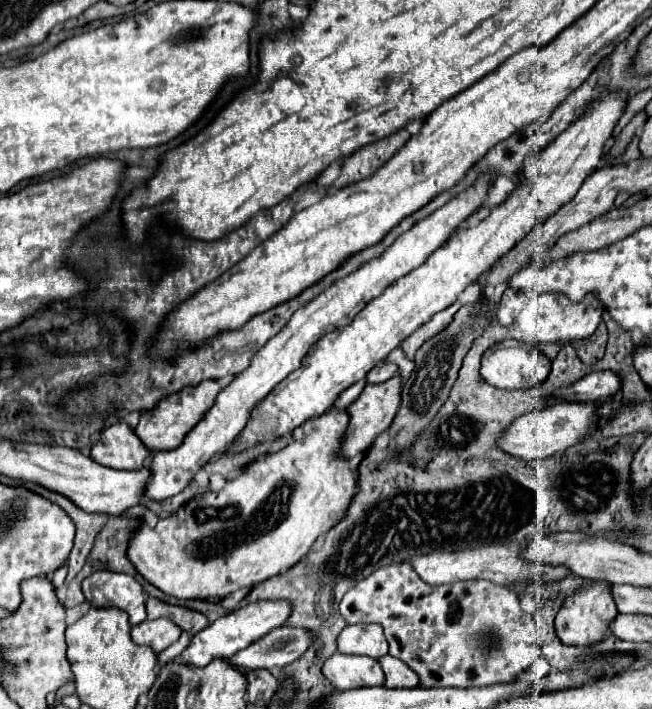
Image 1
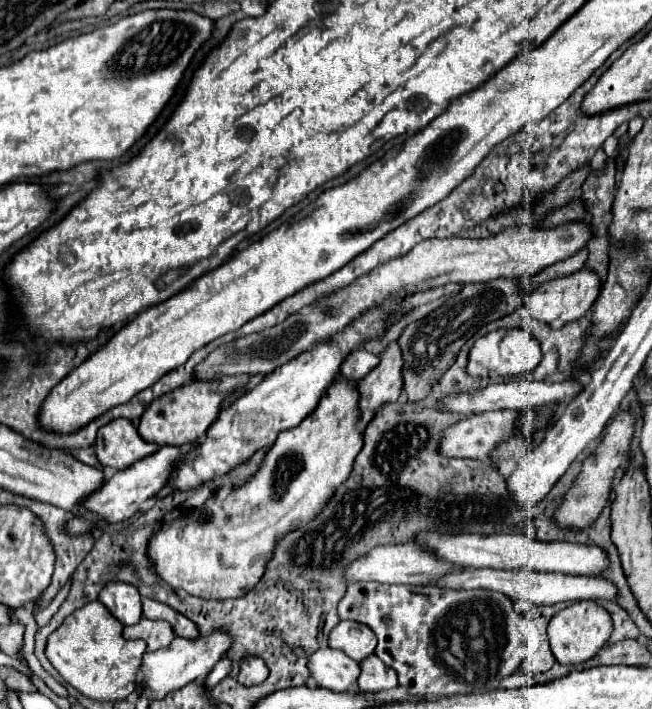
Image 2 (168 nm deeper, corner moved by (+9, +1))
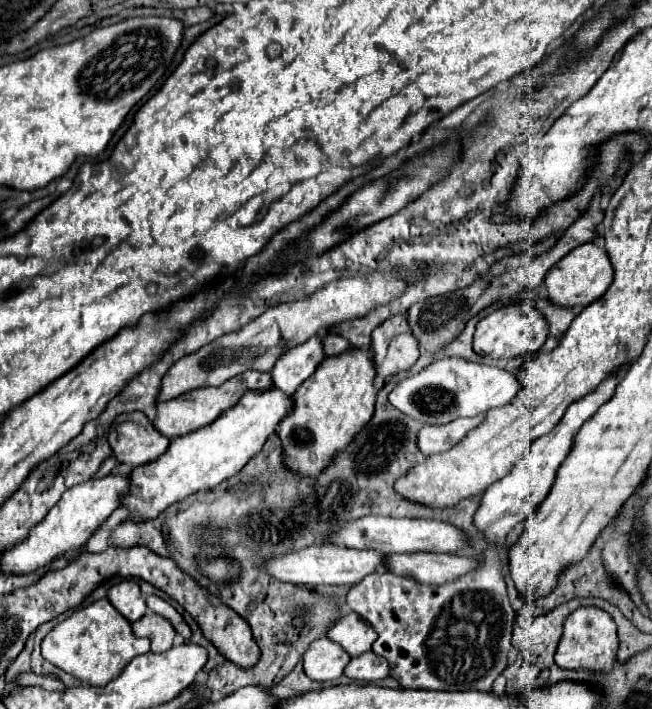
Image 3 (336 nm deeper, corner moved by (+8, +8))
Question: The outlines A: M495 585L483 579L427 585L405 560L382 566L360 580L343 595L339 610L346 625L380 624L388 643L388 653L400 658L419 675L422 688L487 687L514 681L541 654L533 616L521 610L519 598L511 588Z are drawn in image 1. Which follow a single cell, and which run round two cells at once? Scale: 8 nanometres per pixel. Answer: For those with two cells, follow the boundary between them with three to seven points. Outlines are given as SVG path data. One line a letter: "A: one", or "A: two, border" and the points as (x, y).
A: one

